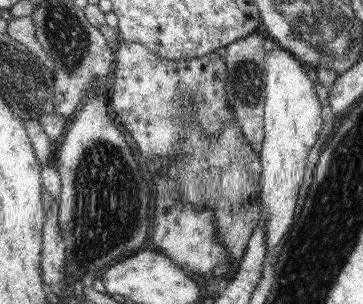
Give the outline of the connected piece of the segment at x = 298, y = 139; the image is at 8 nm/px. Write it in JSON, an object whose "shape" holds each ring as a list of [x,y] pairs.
{"shape":[[[276,46],[268,53],[266,57],[265,83],[268,86],[268,92],[265,94],[264,101],[264,143],[258,151],[260,154],[263,170],[260,173],[261,185],[261,204],[263,205],[264,216],[267,221],[264,225],[265,243],[268,247],[268,253],[274,247],[277,247],[281,240],[291,231],[293,215],[295,215],[295,205],[297,205],[297,195],[303,185],[303,175],[307,167],[307,157],[310,157],[309,151],[314,149],[317,135],[323,127],[323,115],[321,115],[321,103],[315,93],[313,81],[307,77],[307,71],[303,65],[291,55],[289,50]]]}

